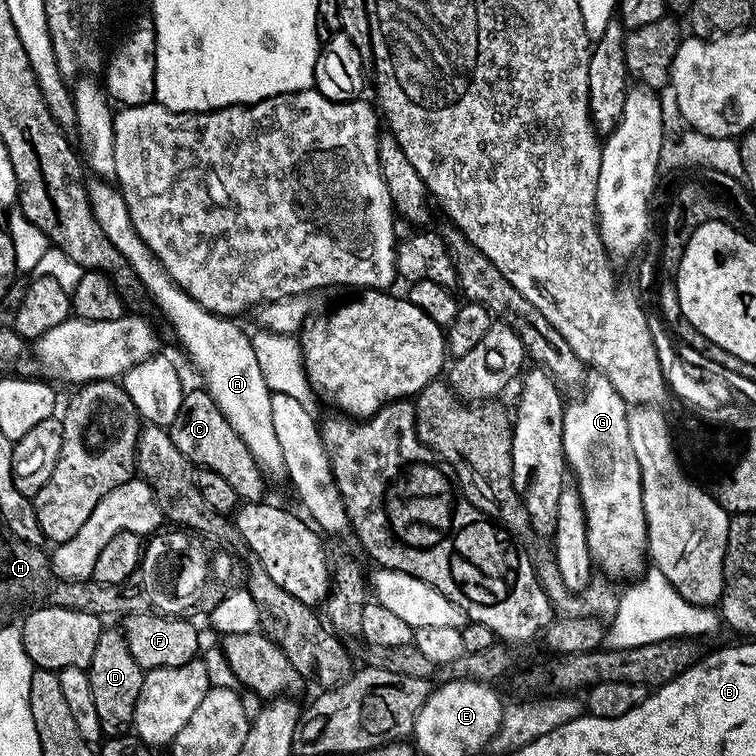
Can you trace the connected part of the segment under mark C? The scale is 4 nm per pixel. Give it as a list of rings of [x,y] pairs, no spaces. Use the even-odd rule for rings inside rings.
[[[203,387],[185,391],[182,406],[178,406],[178,414],[174,414],[174,422],[167,425],[174,446],[187,458],[193,466],[209,468],[214,474],[226,478],[234,489],[234,494],[244,502],[260,502],[265,499],[264,480],[266,473],[252,456],[246,442],[235,432],[234,427],[215,404],[214,398]]]

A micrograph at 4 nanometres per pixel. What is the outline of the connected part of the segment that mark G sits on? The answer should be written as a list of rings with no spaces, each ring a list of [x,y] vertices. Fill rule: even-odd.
[[[599,374],[587,377],[583,392],[584,396],[577,395],[575,397],[577,400],[573,404],[571,401],[564,410],[564,425],[562,426],[564,459],[571,475],[572,472],[576,475],[574,487],[580,493],[580,501],[584,507],[588,552],[592,555],[593,565],[599,571],[601,568],[605,572],[601,573],[613,581],[621,582],[620,580],[628,579],[631,581],[639,577],[646,568],[648,523],[644,513],[644,490],[638,458],[634,456],[634,446],[630,444],[630,426],[628,425],[630,405],[617,394],[611,382]]]

